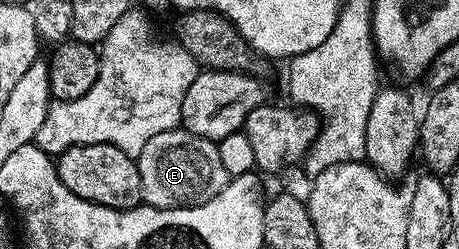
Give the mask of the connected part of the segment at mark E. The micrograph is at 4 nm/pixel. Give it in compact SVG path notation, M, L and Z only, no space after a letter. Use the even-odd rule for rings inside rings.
M178 128L159 132L143 144L143 152L135 156L141 181L141 196L146 206L160 210L198 206L223 192L229 186L230 176L223 168L218 143L210 138L195 136L189 130Z

